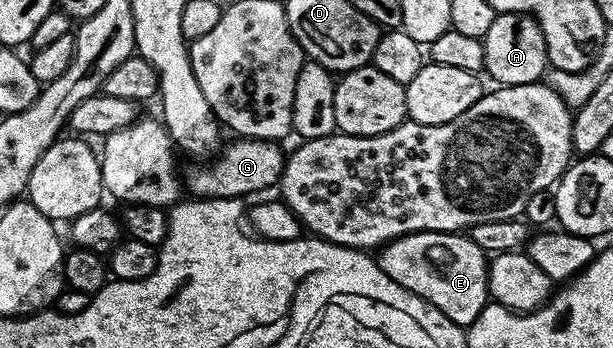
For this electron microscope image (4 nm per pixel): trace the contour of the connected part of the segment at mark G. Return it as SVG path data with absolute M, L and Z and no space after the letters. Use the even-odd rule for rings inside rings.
M245 138L231 139L231 144L221 149L211 159L211 164L202 164L206 162L198 162L198 165L190 172L190 184L188 180L188 188L190 188L195 197L209 198L212 196L228 196L231 198L246 198L249 192L262 192L265 188L270 188L279 183L282 179L282 168L286 165L286 156L281 152L279 145L273 140L247 140Z

